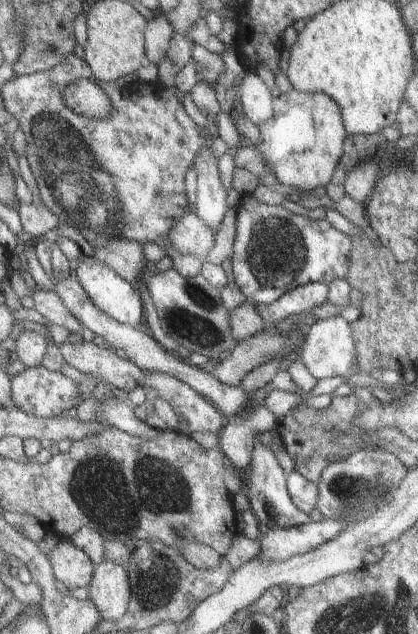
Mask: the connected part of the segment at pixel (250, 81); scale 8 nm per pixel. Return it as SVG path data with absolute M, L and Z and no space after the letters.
M244 70L237 87L237 99L242 114L255 125L269 120L273 111L270 90L254 71Z

